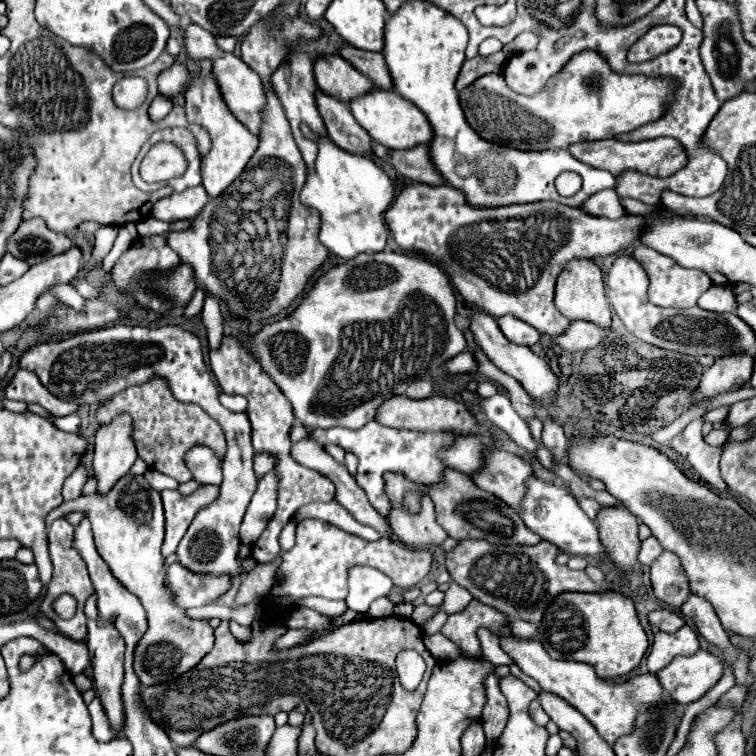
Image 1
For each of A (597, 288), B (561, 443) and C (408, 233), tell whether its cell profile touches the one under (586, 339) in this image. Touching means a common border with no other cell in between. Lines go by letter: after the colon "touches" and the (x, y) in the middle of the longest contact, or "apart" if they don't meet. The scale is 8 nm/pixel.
A: touches (591, 322)
B: apart
C: touches (564, 330)

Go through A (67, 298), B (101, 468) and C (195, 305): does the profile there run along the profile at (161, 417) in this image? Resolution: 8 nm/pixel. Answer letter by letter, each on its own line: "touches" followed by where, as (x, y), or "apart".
A: apart
B: touches (132, 428)
C: apart

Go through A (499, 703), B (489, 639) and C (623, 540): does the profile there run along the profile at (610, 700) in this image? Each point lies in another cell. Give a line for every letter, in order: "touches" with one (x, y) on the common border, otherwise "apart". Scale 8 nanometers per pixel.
A: apart
B: touches (505, 652)
C: apart

